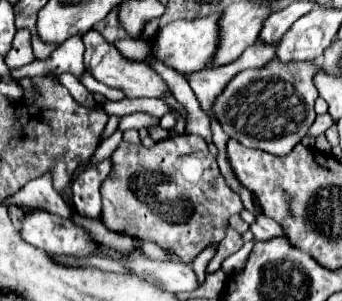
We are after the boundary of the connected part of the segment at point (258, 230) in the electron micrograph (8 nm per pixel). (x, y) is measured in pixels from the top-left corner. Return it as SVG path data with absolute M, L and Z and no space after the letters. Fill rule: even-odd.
M258 215L256 223L250 227L250 231L254 233L256 241L268 241L268 239L284 235L282 227L276 221L272 221L270 217L266 217L266 215Z

